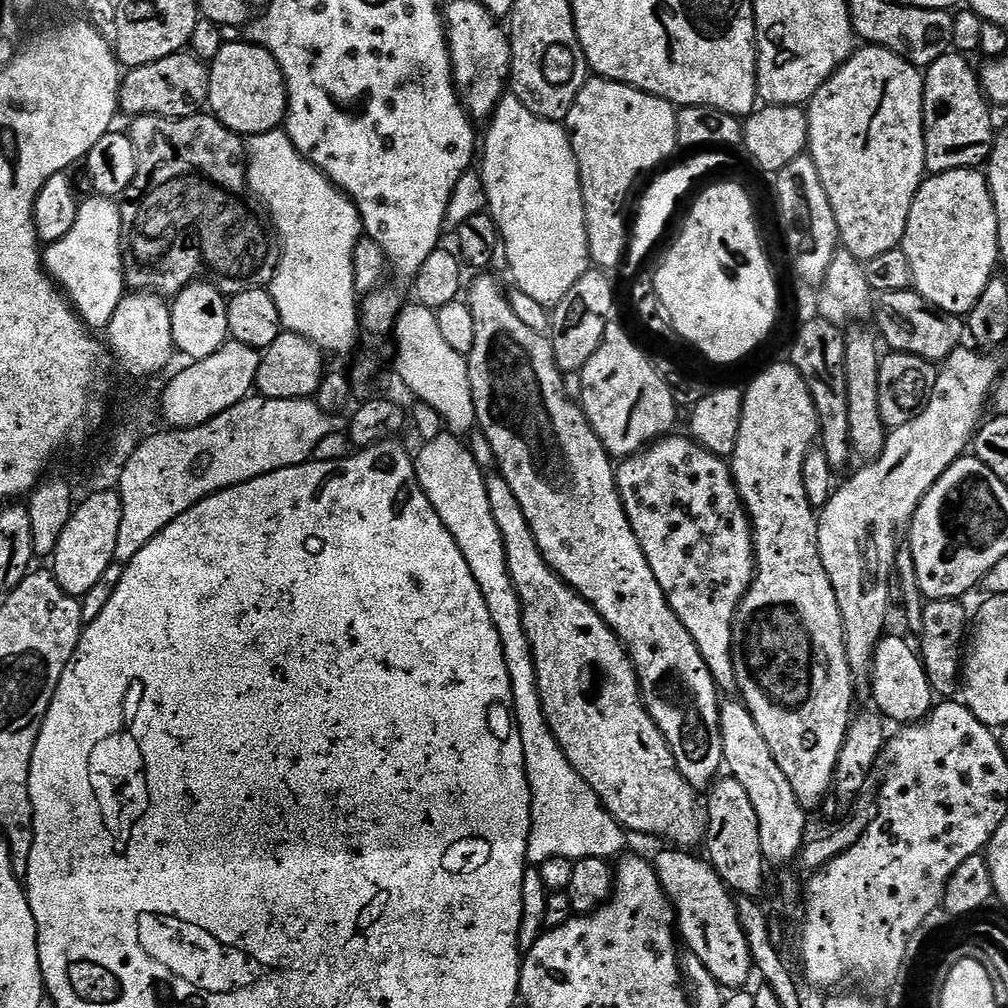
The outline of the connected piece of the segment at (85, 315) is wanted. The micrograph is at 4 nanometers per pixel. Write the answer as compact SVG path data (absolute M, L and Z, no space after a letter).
M95 194L89 197L88 201L85 199L81 203L78 218L74 218L70 234L47 245L43 249L42 259L49 276L68 297L80 319L89 329L104 330L107 329L110 318L114 318L118 302L122 302L126 294L124 257L120 247L122 218L120 205L115 199Z

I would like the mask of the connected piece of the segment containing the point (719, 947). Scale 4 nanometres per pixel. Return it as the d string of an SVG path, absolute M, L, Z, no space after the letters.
M688 850L668 851L672 852L660 852L654 856L654 867L672 906L679 939L688 943L689 950L704 967L701 969L721 986L728 990L743 989L754 969L746 934L742 934L742 926L738 922L733 893L707 859L700 857L699 860Z

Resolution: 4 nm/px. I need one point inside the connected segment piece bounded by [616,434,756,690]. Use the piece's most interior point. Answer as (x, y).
(681, 501)

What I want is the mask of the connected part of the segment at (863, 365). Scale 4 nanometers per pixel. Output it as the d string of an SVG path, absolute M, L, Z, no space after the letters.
M854 326L845 335L846 344L846 382L847 382L847 405L850 415L850 436L853 453L862 456L864 460L873 460L880 456L885 448L888 429L881 418L881 408L878 402L880 393L880 361L878 354L878 338L873 332L870 333L862 326Z

